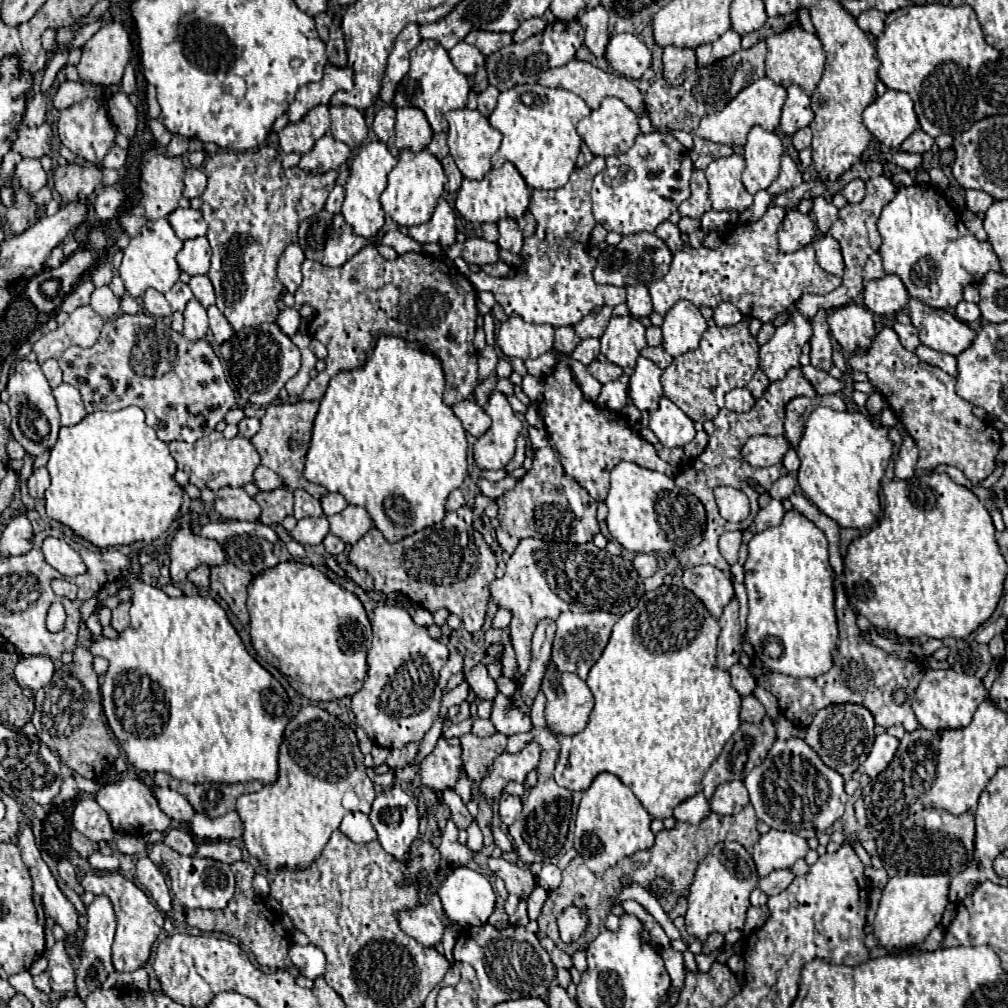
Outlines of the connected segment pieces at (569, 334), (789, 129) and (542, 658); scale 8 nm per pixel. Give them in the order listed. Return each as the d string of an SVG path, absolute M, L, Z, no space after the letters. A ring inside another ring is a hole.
M564 326L564 328L554 330L554 350L556 352L572 354L578 344L580 344L580 338L576 336L572 326Z
M790 86L788 98L782 108L780 130L784 134L794 134L796 130L808 126L812 118L814 118L814 112L810 108L810 96L800 86Z
M544 618L538 622L534 638L532 638L532 662L530 662L530 670L526 674L526 682L520 686L524 702L530 706L536 692L540 690L540 682L546 674L548 662L550 662L550 648L552 648L552 640L554 640L554 630L556 624L550 618Z

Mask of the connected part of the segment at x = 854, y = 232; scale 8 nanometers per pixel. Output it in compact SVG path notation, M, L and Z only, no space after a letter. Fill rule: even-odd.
M872 176L870 180L866 180L866 196L864 196L864 200L860 204L846 204L838 212L838 220L828 230L828 236L838 240L840 248L842 248L842 256L844 256L844 264L846 264L846 270L844 270L844 276L842 276L842 286L836 288L832 294L826 294L826 296L804 294L798 300L798 310L804 310L804 314L808 314L808 318L814 318L816 310L820 310L820 308L846 306L848 302L852 302L862 292L862 288L864 288L864 278L862 278L864 262L882 244L880 232L876 228L876 222L880 218L882 208L896 198L896 192L898 192L898 188L894 186L894 182L890 178L886 178L886 176Z

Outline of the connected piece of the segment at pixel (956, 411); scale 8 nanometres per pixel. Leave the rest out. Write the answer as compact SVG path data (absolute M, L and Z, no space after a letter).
M892 328L878 332L874 344L866 352L854 354L848 364L852 370L868 374L870 382L884 394L894 414L914 438L920 450L916 464L918 474L930 472L940 464L948 464L962 470L972 484L982 484L996 470L996 456L1002 448L1000 432L990 422L972 414L972 404L960 398L954 390L954 376L922 362L910 350L904 350Z

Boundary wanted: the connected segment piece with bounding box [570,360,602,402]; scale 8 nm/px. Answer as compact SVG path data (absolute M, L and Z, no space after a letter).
M572 360L570 366L572 366L572 372L574 372L576 378L578 378L578 384L580 384L580 388L582 388L582 394L584 394L590 402L596 402L596 398L600 396L602 384L596 382L596 378L592 378L592 376L588 374L588 370L586 370L584 364Z

